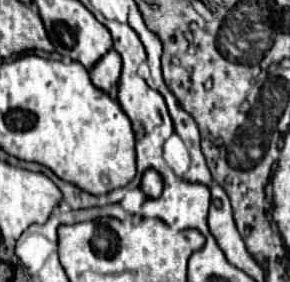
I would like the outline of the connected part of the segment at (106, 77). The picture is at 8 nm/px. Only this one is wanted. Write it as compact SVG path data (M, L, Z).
M112 49L94 65L94 69L90 71L90 77L98 89L110 93L110 89L116 87L120 81L120 71L122 71L122 59Z

